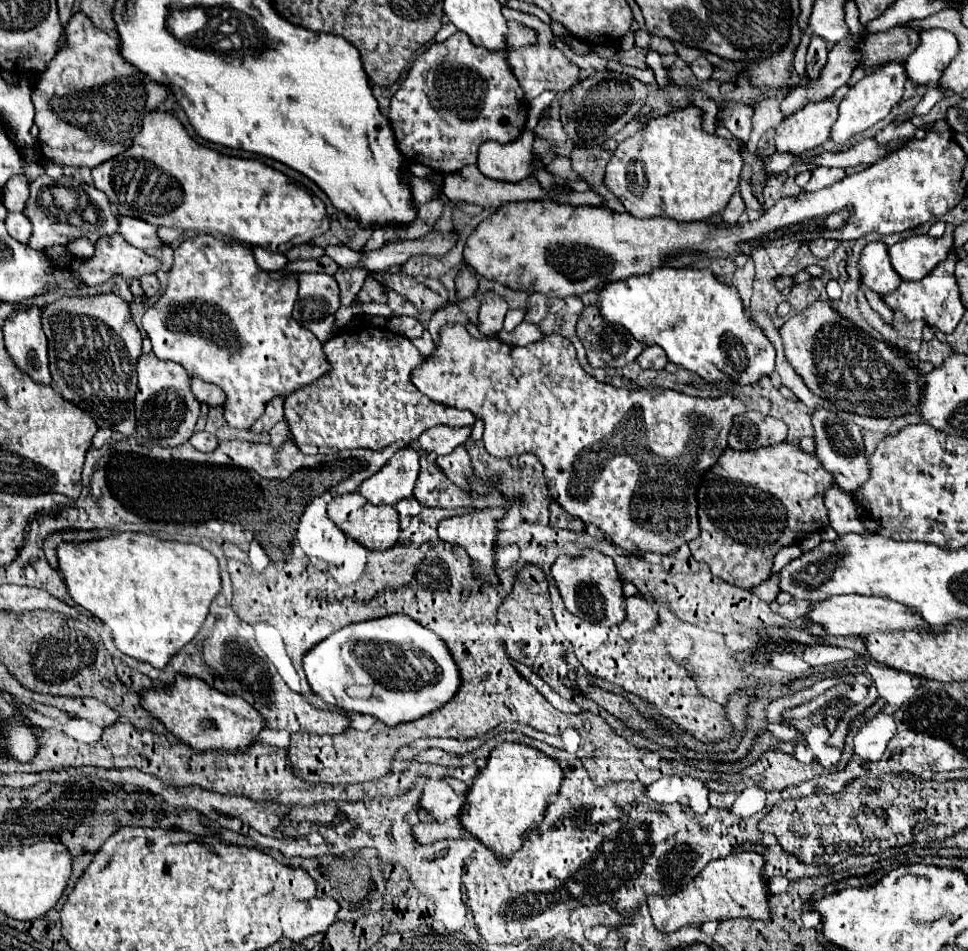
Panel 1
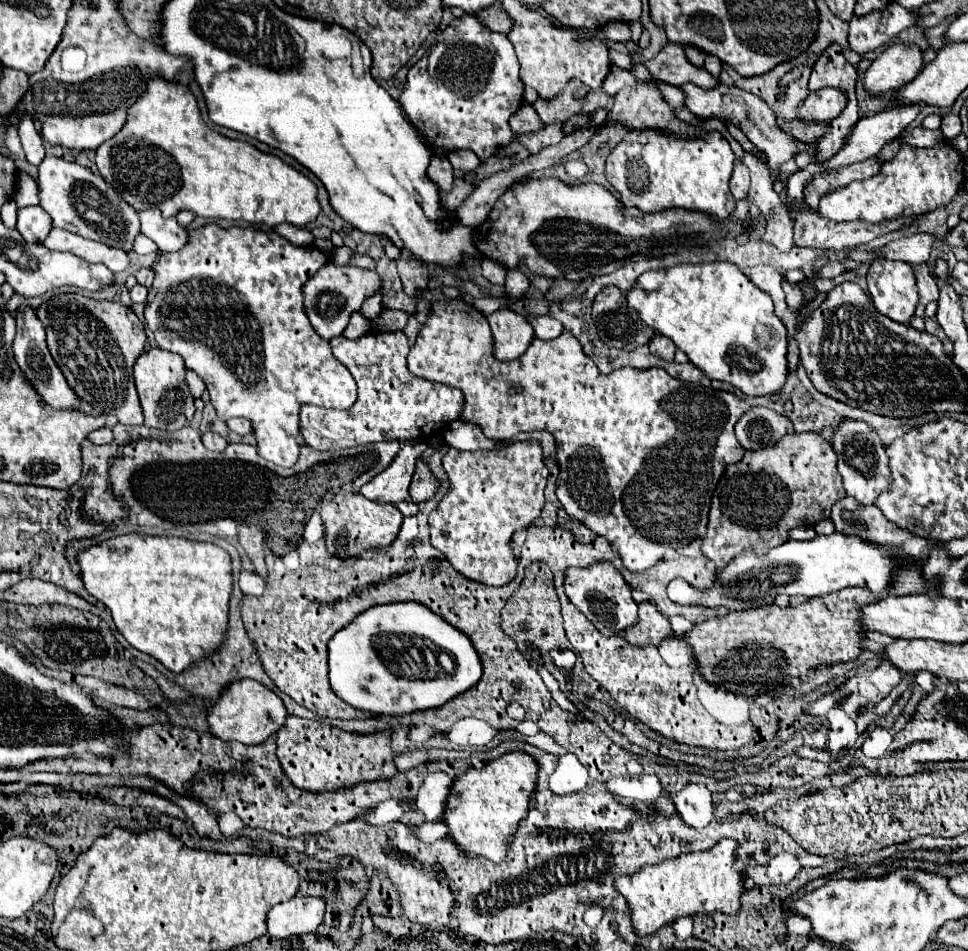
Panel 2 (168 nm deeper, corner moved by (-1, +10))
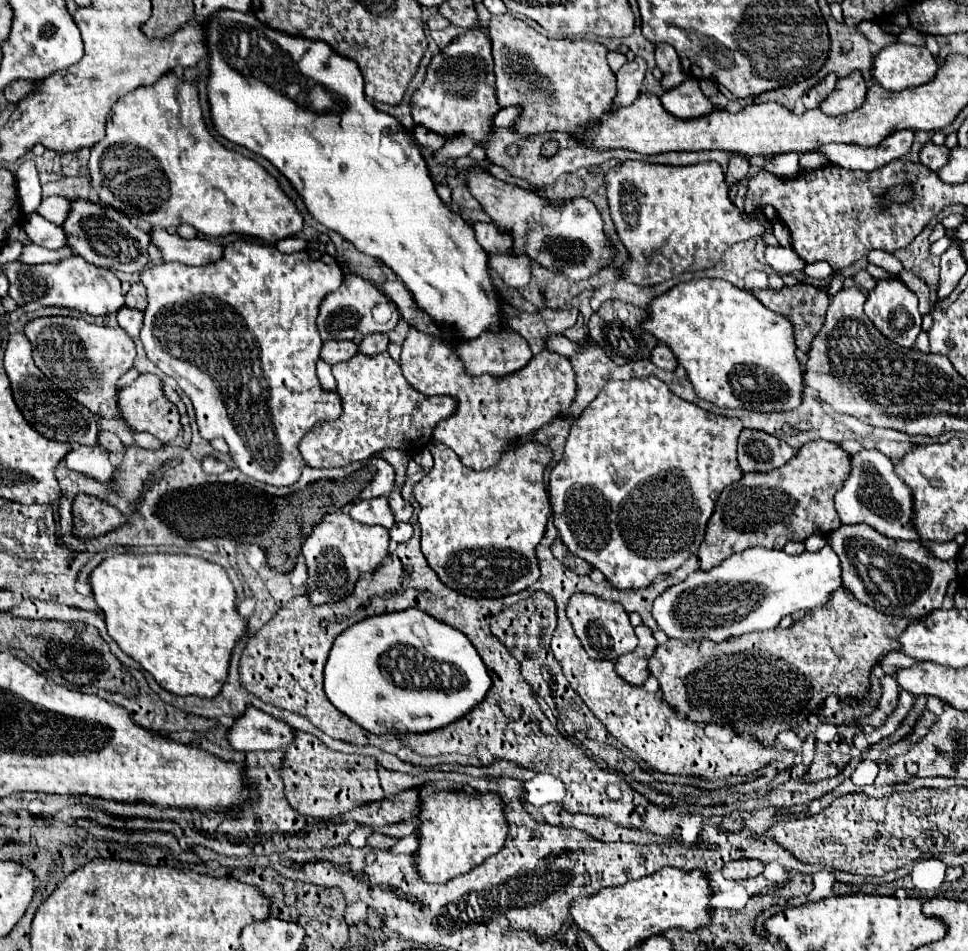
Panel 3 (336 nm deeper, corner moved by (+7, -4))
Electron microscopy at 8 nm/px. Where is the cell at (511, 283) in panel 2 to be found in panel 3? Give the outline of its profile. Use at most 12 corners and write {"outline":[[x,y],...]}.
{"outline":[[492,254],[490,268],[510,288],[530,282],[528,256]]}

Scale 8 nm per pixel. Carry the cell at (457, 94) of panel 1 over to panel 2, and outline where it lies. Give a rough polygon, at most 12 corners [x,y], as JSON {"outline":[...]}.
{"outline":[[456,18],[400,104],[428,146],[512,142],[524,86],[510,40]]}

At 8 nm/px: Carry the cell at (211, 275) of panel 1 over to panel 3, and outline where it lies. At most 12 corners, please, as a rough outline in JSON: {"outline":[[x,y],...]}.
{"outline":[[336,258],[156,264],[140,340],[246,476],[342,416],[314,326]]}

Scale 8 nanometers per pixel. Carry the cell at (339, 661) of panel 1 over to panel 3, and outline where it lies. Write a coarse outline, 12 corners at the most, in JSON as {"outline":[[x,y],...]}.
{"outline":[[418,608],[344,630],[328,700],[372,734],[436,730],[490,676]]}

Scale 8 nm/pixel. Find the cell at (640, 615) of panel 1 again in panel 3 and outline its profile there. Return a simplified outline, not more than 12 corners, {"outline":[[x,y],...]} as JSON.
{"outline":[[636,628],[638,648],[616,660],[618,676],[644,684],[656,650],[652,630]]}

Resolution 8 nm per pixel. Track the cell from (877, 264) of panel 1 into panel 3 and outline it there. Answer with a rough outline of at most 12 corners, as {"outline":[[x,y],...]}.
{"outline":[[878,280],[866,316],[890,340],[912,348],[922,316],[900,280]]}

